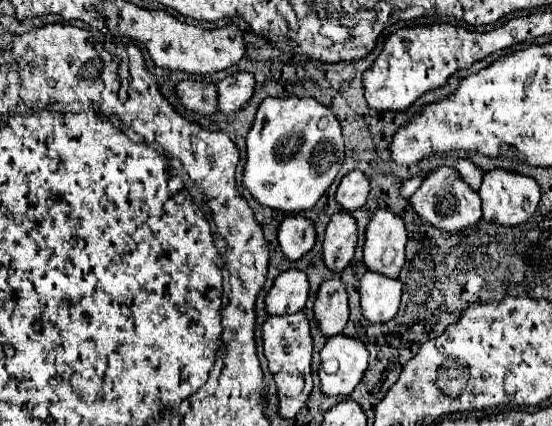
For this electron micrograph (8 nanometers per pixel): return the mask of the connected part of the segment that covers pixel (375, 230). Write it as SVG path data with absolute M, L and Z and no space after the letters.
M377 210L365 232L363 262L367 270L387 278L397 278L405 262L405 242L407 230L403 220L389 210Z

